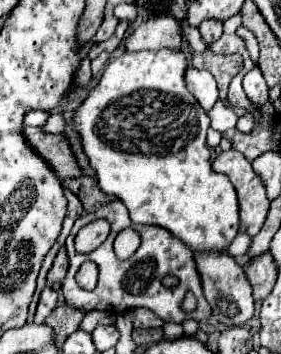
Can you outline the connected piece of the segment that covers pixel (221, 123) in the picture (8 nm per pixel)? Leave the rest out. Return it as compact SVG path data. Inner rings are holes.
M220 100L216 102L216 106L208 112L210 120L212 120L212 128L218 130L218 132L226 132L228 128L236 128L236 122L238 122L238 116L226 108Z

